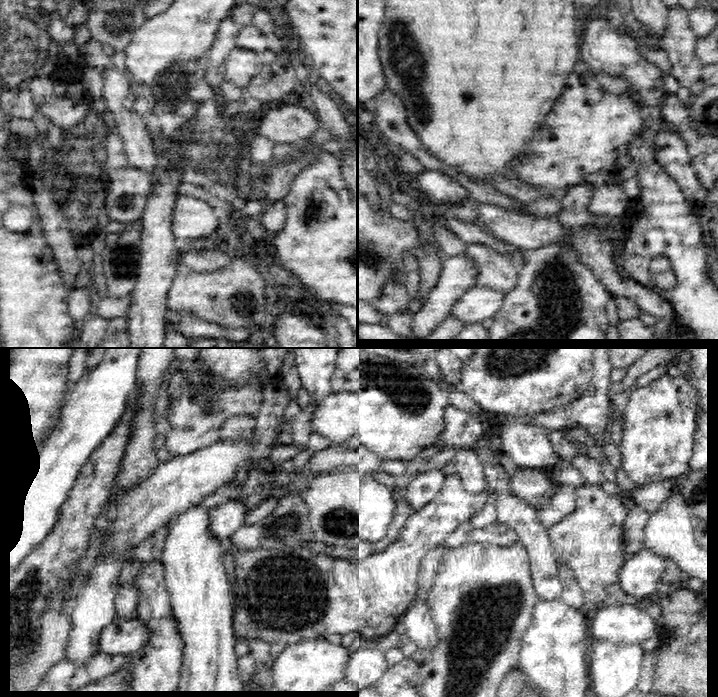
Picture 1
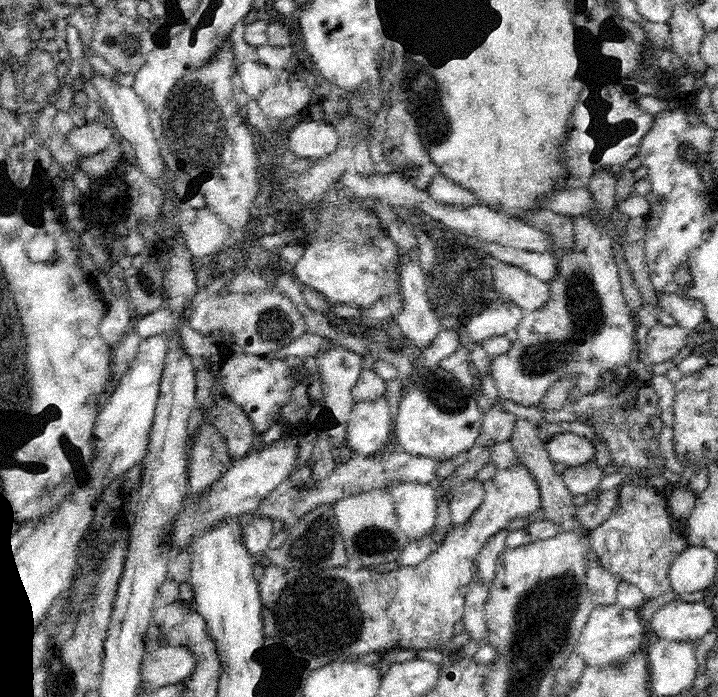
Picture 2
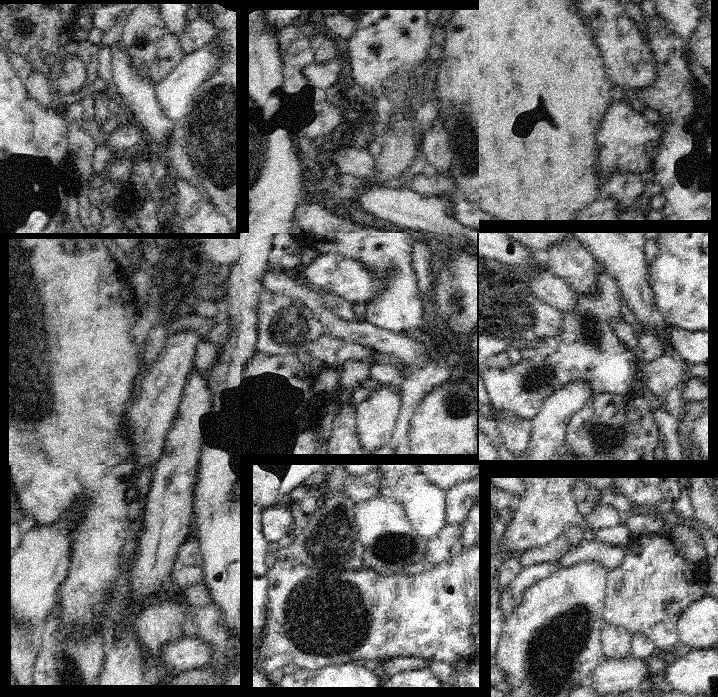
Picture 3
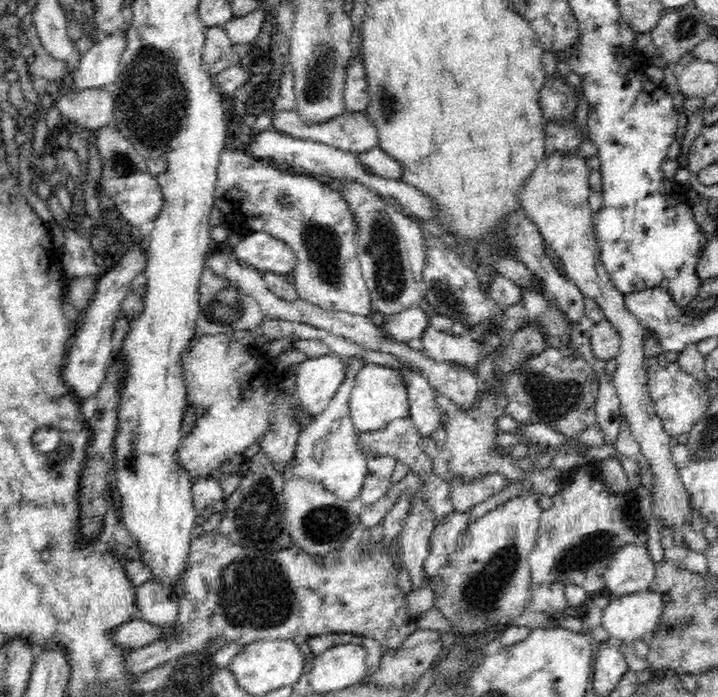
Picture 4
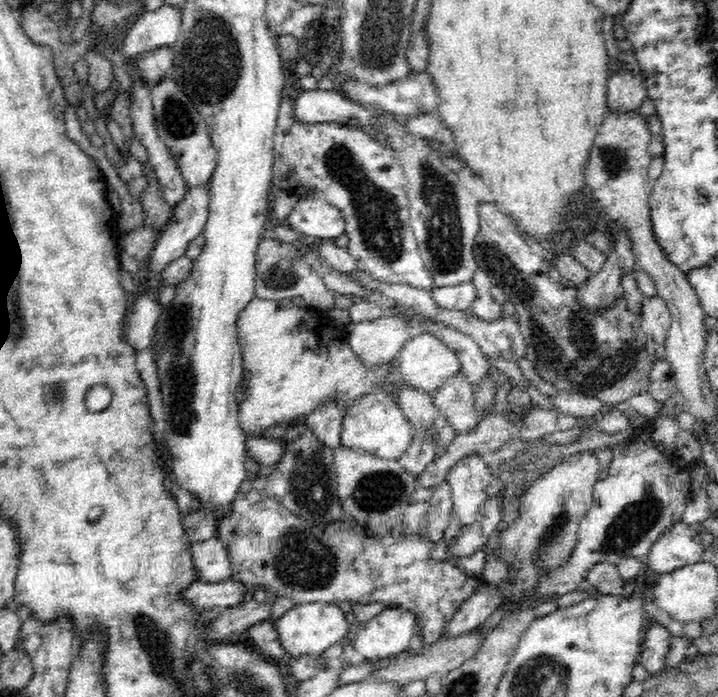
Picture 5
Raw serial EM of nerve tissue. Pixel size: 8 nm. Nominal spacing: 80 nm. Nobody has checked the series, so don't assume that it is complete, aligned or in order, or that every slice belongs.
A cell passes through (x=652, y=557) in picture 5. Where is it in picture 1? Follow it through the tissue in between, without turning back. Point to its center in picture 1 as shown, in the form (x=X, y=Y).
(x=641, y=575)

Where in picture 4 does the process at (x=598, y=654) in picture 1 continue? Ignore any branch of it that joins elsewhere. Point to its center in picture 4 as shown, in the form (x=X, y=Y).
(x=610, y=666)

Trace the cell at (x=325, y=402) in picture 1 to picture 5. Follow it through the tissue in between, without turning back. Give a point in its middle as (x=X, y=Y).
(x=377, y=343)

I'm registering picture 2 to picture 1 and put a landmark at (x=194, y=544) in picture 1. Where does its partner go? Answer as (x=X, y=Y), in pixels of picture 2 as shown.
(x=223, y=570)

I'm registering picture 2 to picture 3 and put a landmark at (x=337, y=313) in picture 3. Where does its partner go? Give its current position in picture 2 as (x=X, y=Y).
(x=324, y=312)

